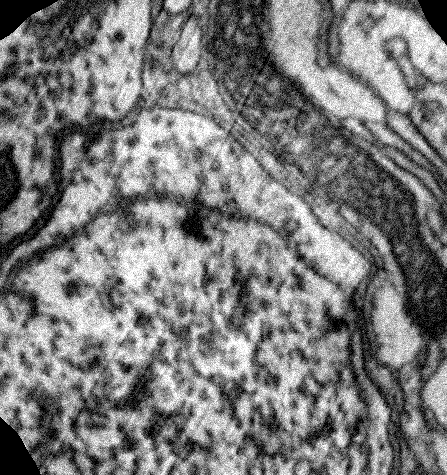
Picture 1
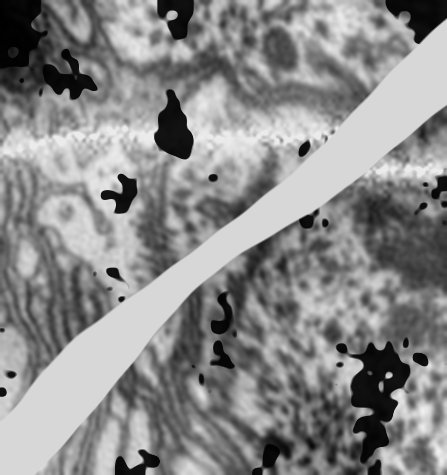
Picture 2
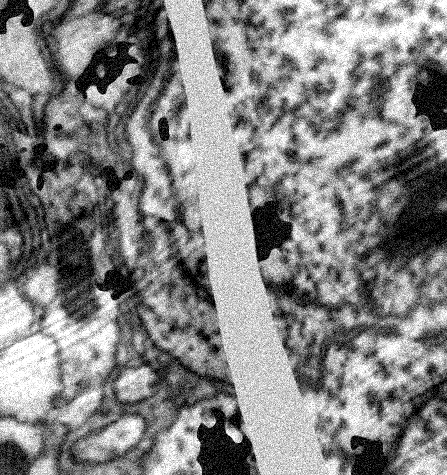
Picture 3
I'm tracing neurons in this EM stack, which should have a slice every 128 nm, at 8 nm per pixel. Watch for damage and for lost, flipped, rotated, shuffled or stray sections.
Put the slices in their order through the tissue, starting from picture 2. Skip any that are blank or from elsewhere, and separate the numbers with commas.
2, 3, 1

